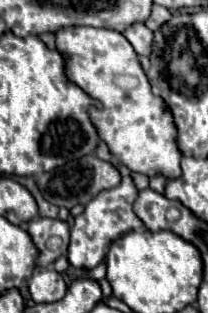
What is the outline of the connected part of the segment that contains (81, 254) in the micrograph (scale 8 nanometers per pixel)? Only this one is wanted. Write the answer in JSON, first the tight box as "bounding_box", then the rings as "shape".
{"bounding_box":[67,165,143,269],"shape":[[[117,165],[121,175],[123,175],[123,181],[121,185],[109,189],[109,191],[101,191],[101,195],[97,195],[95,199],[91,199],[87,205],[85,205],[85,211],[75,217],[75,225],[71,227],[71,243],[69,243],[69,251],[67,251],[67,257],[69,257],[69,263],[77,269],[93,269],[97,267],[105,253],[107,253],[107,247],[111,241],[115,241],[119,235],[127,233],[127,231],[133,231],[133,229],[141,229],[143,223],[141,219],[133,213],[133,201],[137,199],[137,189],[131,181],[131,171],[123,165]]]}

